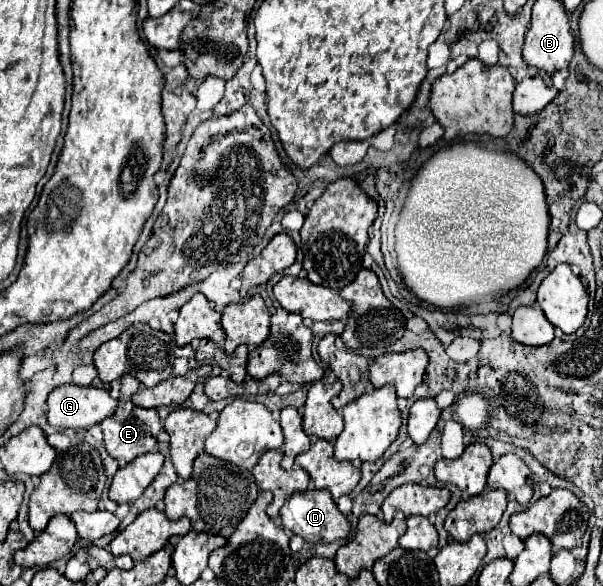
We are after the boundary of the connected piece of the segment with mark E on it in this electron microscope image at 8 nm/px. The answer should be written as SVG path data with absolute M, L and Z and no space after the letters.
M124 374L120 378L122 382L122 388L120 388L120 398L118 398L118 408L116 412L110 416L110 418L104 418L100 422L100 428L104 432L104 446L106 446L106 452L114 458L114 460L120 460L120 462L132 462L134 458L142 456L142 454L148 454L156 448L156 436L158 432L162 430L162 424L160 424L160 416L158 416L158 410L150 410L150 408L140 408L132 402L132 394L136 392L138 388L138 380L130 374Z

